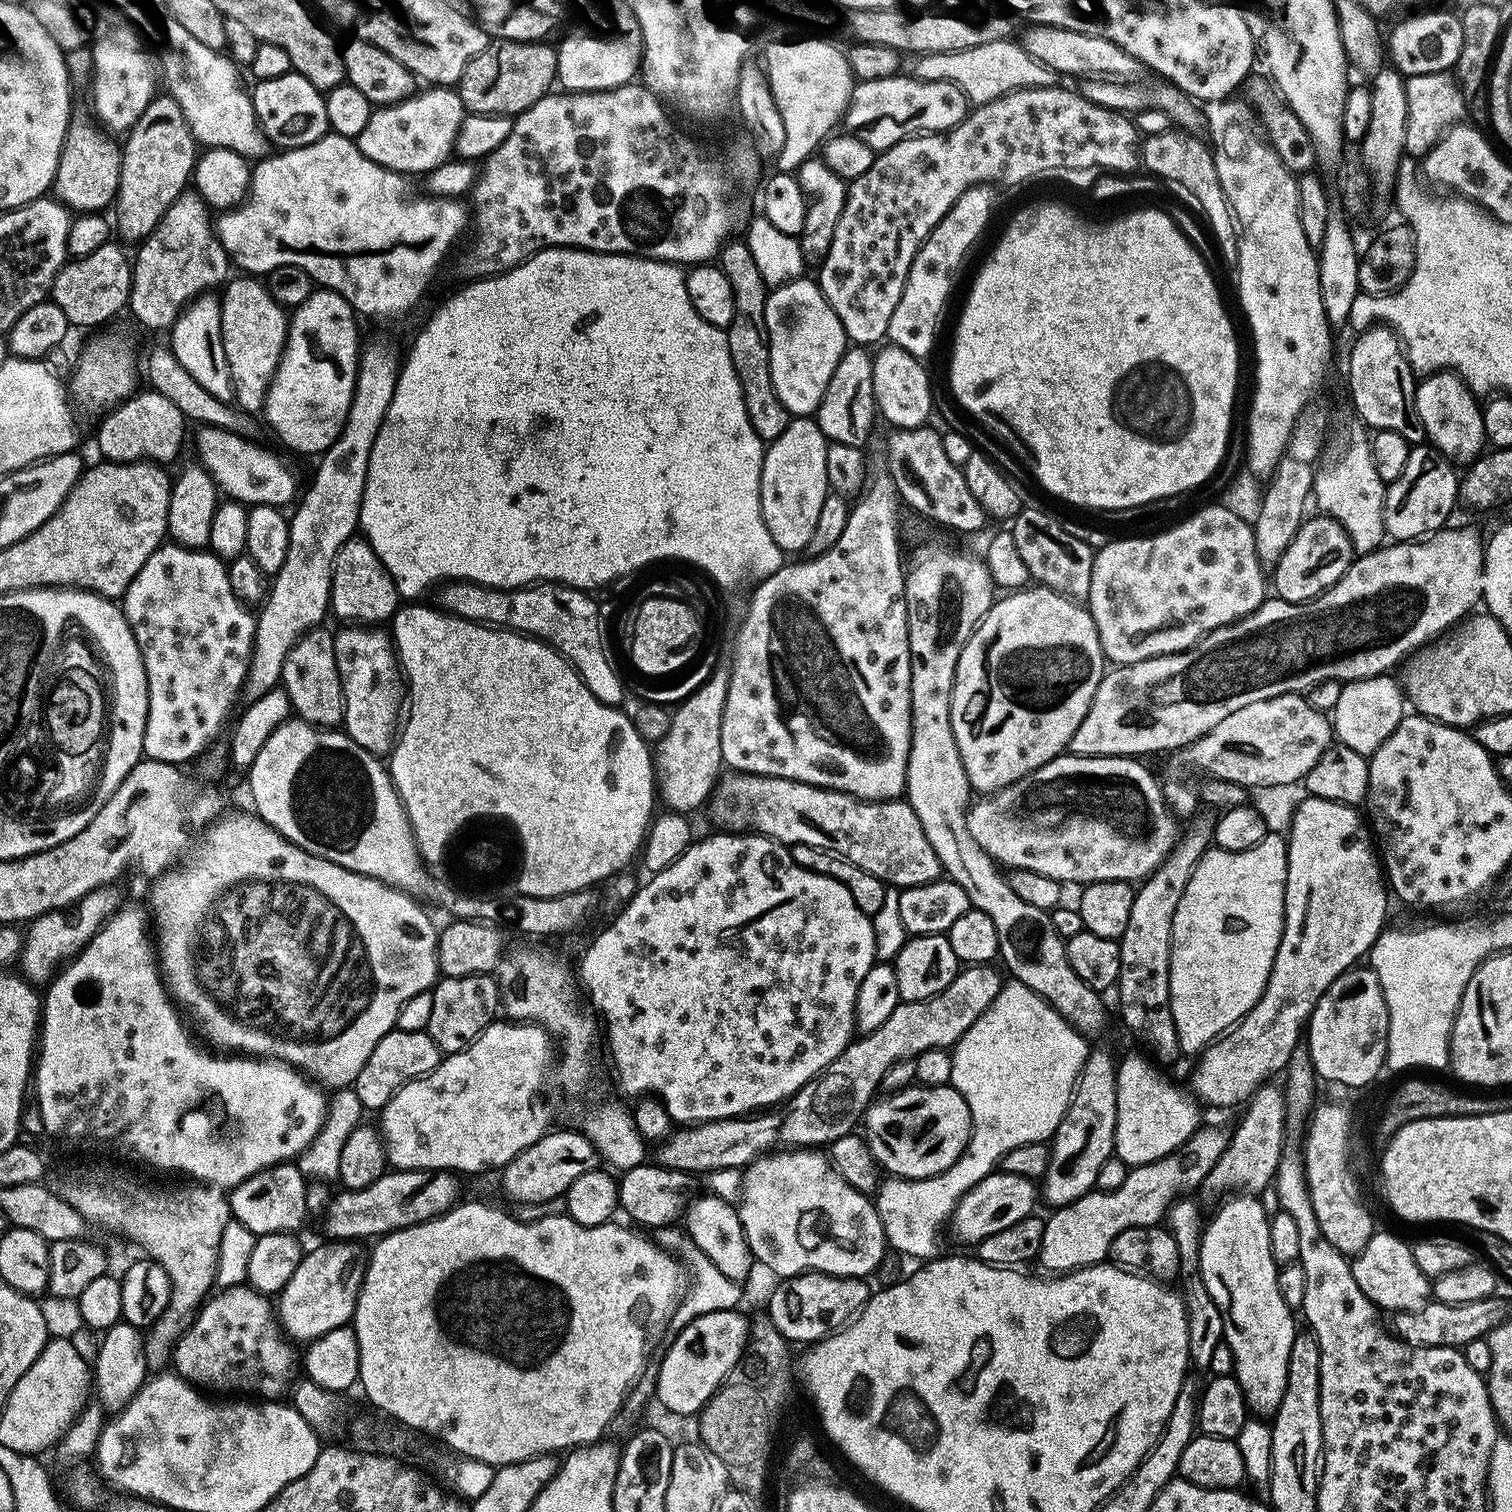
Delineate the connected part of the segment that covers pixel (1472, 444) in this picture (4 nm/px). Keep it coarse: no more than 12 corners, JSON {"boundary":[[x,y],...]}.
{"boundary":[[1459,374],[1417,385],[1427,443],[1471,466],[1489,443],[1485,409]]}

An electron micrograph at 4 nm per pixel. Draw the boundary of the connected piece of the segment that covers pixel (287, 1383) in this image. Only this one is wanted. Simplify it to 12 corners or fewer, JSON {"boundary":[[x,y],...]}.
{"boundary":[[229,1288],[200,1309],[175,1371],[193,1386],[289,1395],[298,1352],[273,1301]]}

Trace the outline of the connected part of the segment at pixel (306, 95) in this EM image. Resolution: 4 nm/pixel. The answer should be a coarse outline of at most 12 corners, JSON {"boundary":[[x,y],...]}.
{"boundary":[[301,76],[251,93],[269,151],[296,156],[329,139],[322,96]]}

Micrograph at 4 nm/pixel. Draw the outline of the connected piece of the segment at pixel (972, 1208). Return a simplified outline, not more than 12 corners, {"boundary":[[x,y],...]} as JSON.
{"boundary":[[1000,1170],[964,1195],[950,1218],[979,1246],[1035,1215],[1035,1181]]}

